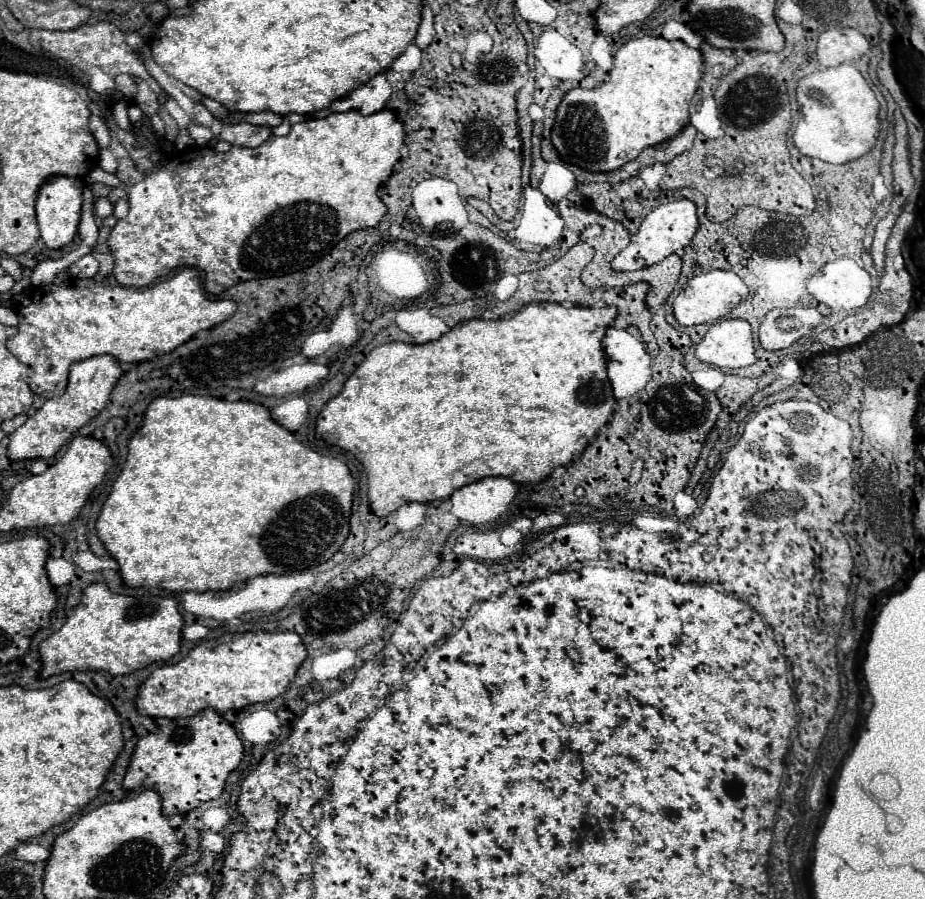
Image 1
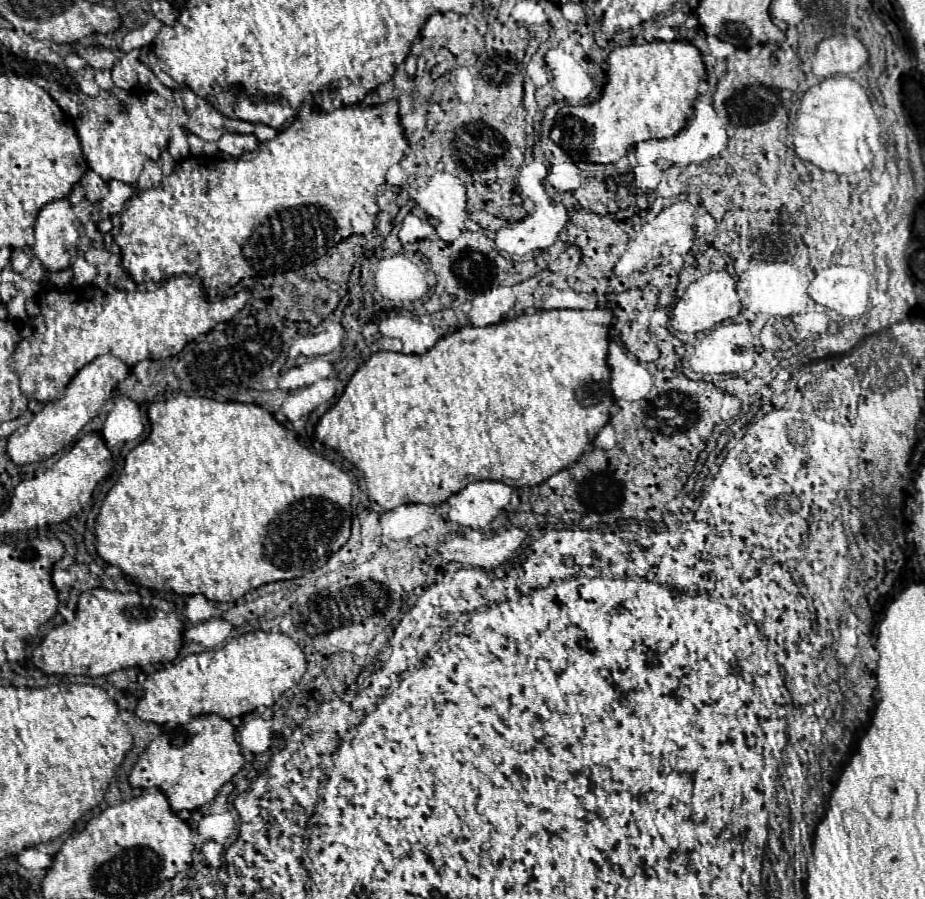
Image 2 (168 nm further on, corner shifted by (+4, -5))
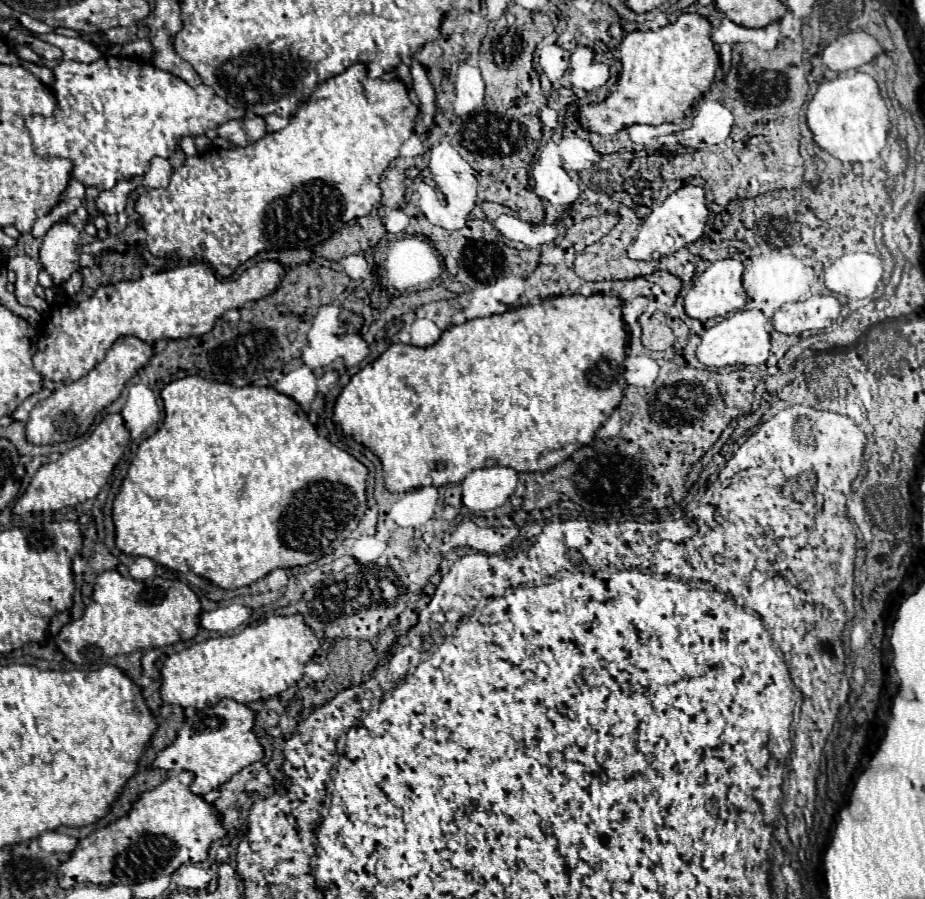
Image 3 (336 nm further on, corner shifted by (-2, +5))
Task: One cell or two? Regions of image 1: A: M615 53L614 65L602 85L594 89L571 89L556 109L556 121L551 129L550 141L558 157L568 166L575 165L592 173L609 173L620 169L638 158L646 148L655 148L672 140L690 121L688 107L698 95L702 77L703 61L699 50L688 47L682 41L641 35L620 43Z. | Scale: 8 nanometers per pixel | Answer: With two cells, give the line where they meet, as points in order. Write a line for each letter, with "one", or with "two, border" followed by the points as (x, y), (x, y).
A: one

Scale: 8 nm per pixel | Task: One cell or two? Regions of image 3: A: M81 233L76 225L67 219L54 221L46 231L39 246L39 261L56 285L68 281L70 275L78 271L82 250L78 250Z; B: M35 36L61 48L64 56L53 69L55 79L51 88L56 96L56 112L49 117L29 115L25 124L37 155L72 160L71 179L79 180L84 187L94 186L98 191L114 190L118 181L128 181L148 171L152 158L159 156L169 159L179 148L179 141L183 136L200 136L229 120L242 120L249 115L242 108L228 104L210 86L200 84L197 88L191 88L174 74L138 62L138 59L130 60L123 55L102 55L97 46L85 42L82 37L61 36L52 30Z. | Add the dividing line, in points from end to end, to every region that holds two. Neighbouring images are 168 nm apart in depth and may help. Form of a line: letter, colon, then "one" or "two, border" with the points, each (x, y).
A: one
B: two, border (103, 56), (91, 63), (63, 59)

